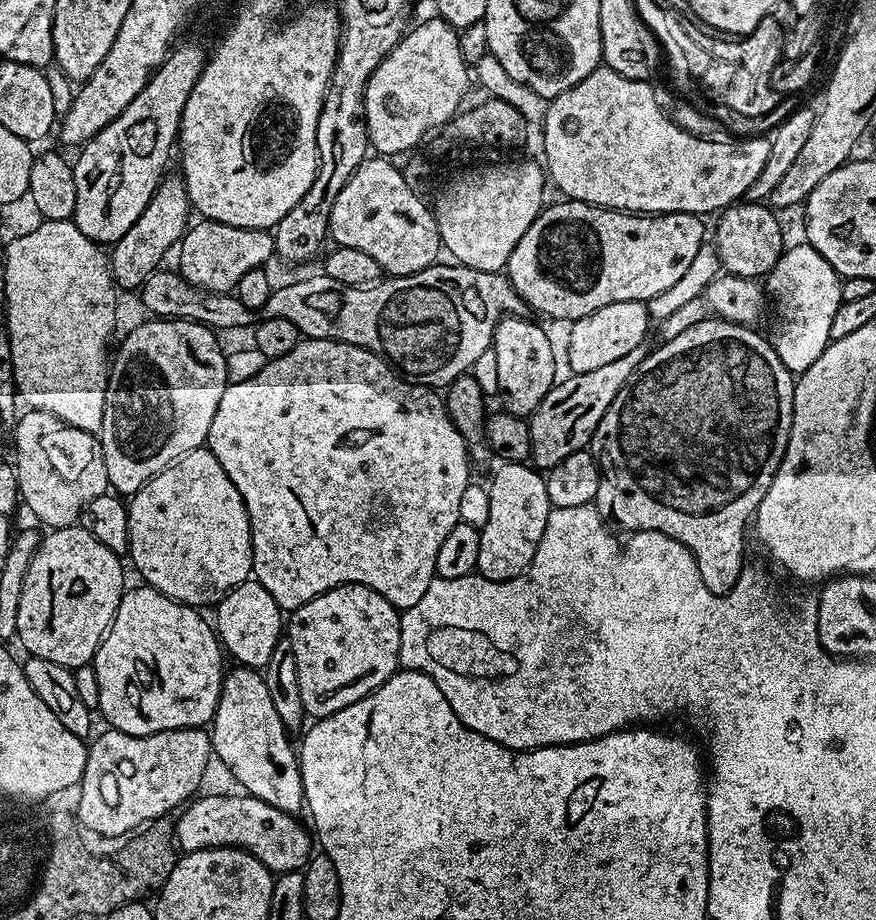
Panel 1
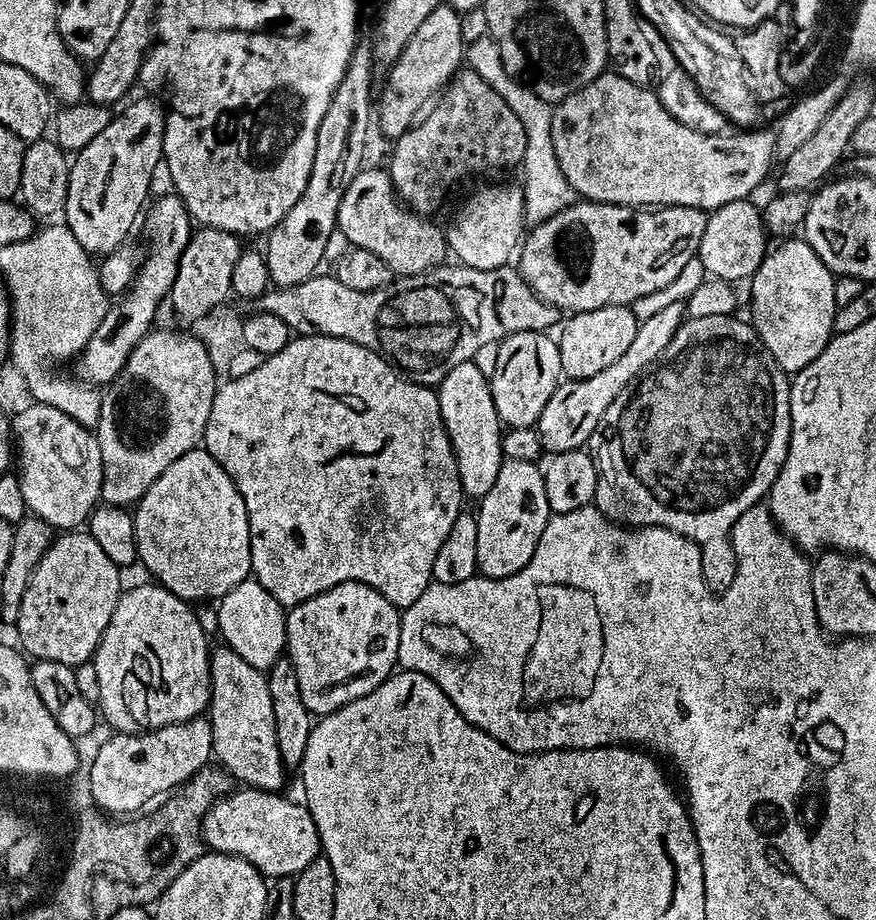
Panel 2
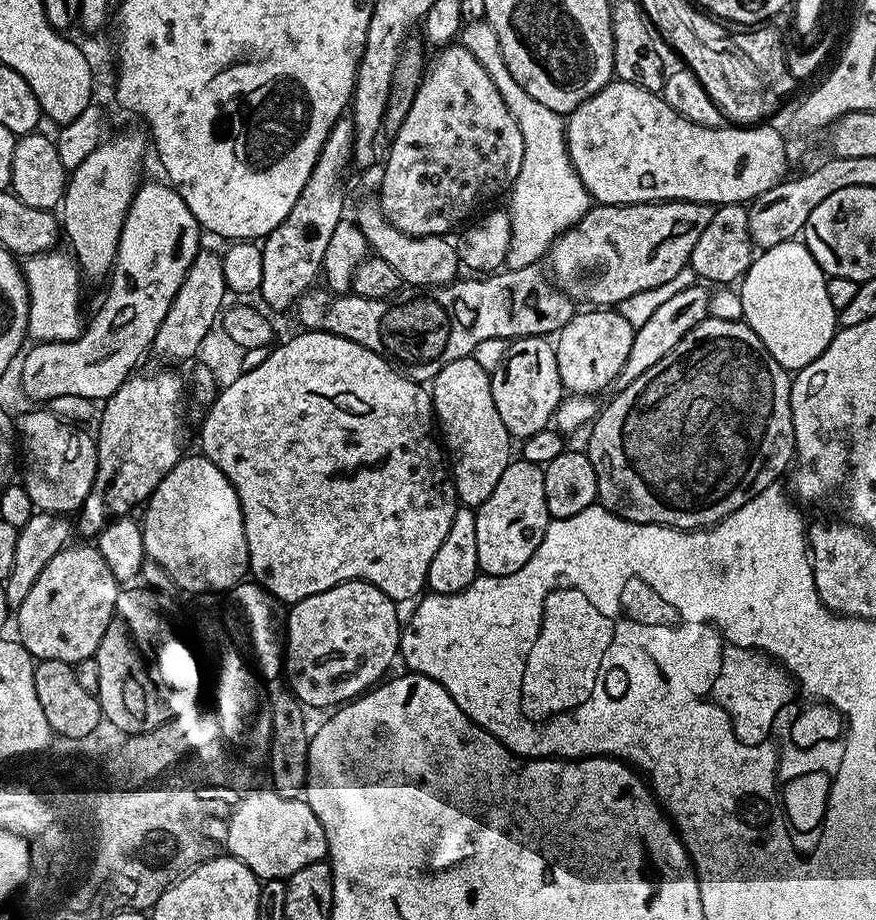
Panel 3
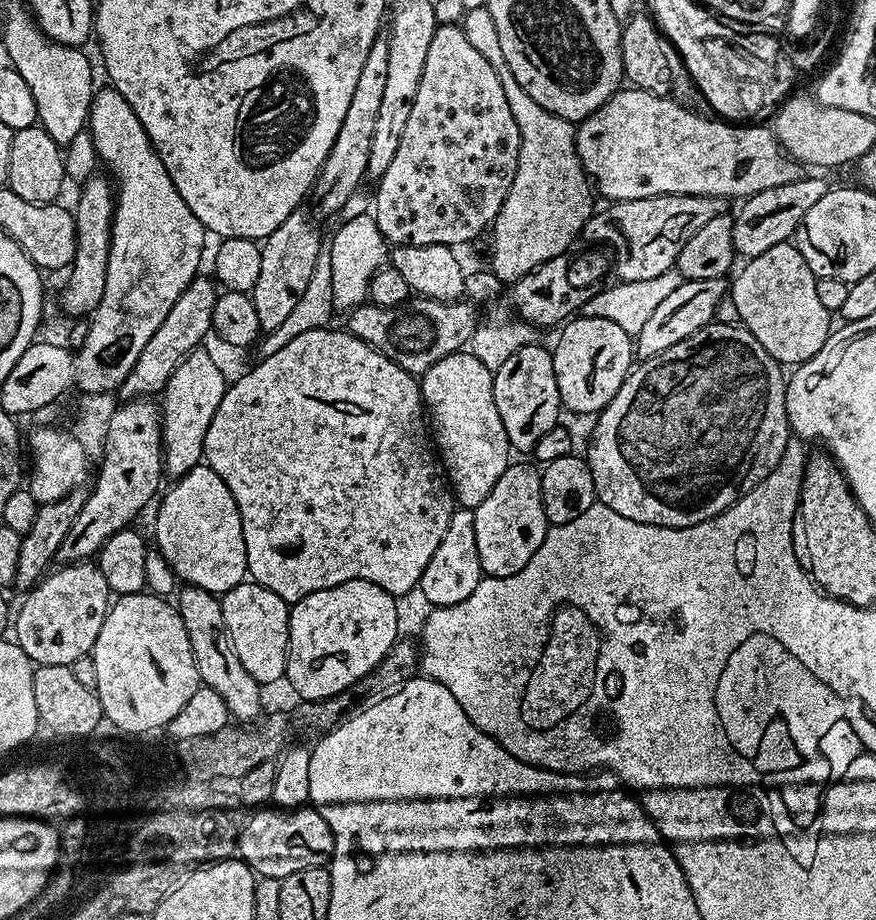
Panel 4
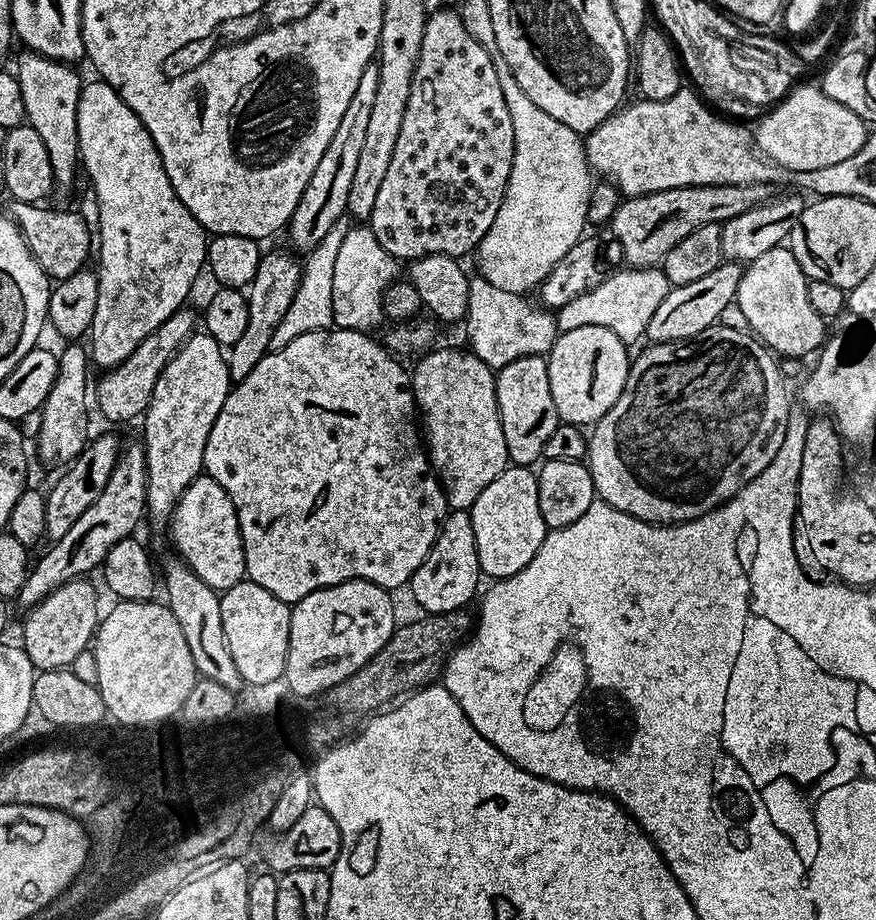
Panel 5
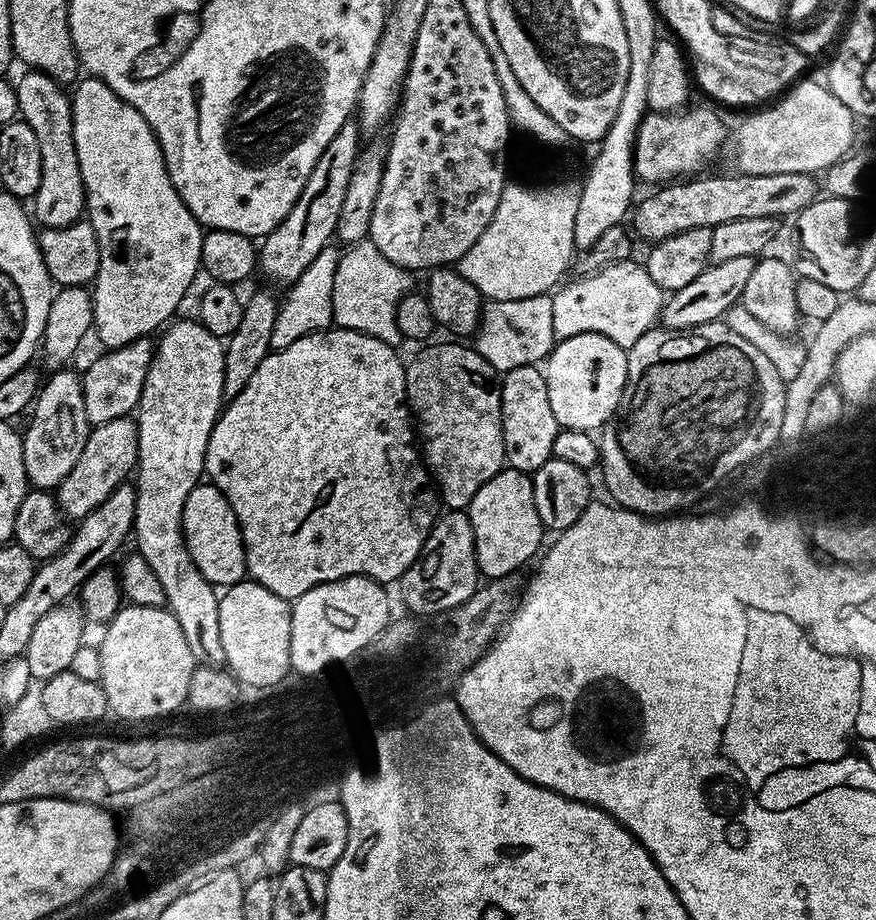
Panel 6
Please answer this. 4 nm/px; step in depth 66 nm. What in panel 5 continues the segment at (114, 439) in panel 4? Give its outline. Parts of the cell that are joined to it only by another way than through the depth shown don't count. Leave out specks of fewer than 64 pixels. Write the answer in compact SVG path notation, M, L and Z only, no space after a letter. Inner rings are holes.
M136 442L123 449L116 463L110 482L106 482L106 490L98 494L94 506L82 513L82 518L70 526L70 531L64 537L49 543L48 549L40 556L40 561L33 563L28 570L28 577L22 586L18 600L25 604L25 609L31 610L45 600L58 586L71 580L87 577L103 565L106 554L110 554L110 546L122 542L137 530L140 519L146 516L146 490L148 489L148 471L144 457L143 443Z

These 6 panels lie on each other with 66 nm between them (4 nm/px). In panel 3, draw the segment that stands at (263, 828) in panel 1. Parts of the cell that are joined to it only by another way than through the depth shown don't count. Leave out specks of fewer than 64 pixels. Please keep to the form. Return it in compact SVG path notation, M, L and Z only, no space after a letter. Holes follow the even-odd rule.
M264 786L257 792L248 792L240 801L236 804L236 809L228 816L228 825L224 828L224 840L222 836L222 844L226 847L227 855L235 858L235 860L241 860L249 870L256 875L257 880L263 882L265 880L284 880L287 877L293 876L298 870L302 870L302 866L310 866L314 862L325 859L328 855L328 839L326 838L326 830L322 830L322 822L318 822L318 814L314 814L314 810L310 810L307 799L293 798L290 796L279 796L277 792L272 791L271 787Z

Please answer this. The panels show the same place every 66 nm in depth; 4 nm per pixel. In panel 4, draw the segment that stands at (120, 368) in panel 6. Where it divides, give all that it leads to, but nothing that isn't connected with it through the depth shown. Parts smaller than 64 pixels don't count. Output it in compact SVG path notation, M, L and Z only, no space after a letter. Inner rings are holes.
M204 274L197 275L195 280L190 282L190 286L174 302L170 314L162 318L162 326L154 330L154 338L146 342L145 349L139 355L123 383L118 389L118 396L121 401L150 398L159 395L174 372L177 366L184 360L185 356L201 347L205 343L204 335L212 332L212 315L214 314L214 302L218 295L218 288L211 279L208 280Z

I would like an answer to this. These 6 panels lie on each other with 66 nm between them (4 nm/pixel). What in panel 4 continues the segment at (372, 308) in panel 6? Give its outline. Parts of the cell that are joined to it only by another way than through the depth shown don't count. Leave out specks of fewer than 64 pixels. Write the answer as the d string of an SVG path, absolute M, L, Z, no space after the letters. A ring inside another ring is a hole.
M368 212L337 225L335 230L327 249L331 258L332 306L335 311L349 312L367 301L369 283L373 274L389 263L390 248L378 230L375 217Z

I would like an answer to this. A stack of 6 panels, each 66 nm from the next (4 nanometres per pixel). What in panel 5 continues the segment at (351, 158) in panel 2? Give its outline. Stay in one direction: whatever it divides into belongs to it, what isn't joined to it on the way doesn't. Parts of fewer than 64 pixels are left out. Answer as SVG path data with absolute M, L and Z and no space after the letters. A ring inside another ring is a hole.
M265 251L260 257L258 274L254 274L252 283L246 289L248 298L248 317L246 318L246 331L242 338L234 342L226 352L228 361L228 373L233 382L239 382L262 362L262 358L270 351L270 338L274 338L274 329L278 322L282 322L286 310L290 310L290 302L294 302L294 294L300 285L300 273L302 264L299 259L295 260L288 252Z

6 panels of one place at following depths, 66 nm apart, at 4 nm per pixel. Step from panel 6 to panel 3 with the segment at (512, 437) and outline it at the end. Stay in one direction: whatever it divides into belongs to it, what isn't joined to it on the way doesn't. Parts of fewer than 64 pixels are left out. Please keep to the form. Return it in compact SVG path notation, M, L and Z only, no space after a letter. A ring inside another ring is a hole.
M521 336L509 343L498 367L491 374L494 406L510 436L525 440L549 427L564 397L555 345L542 336Z

